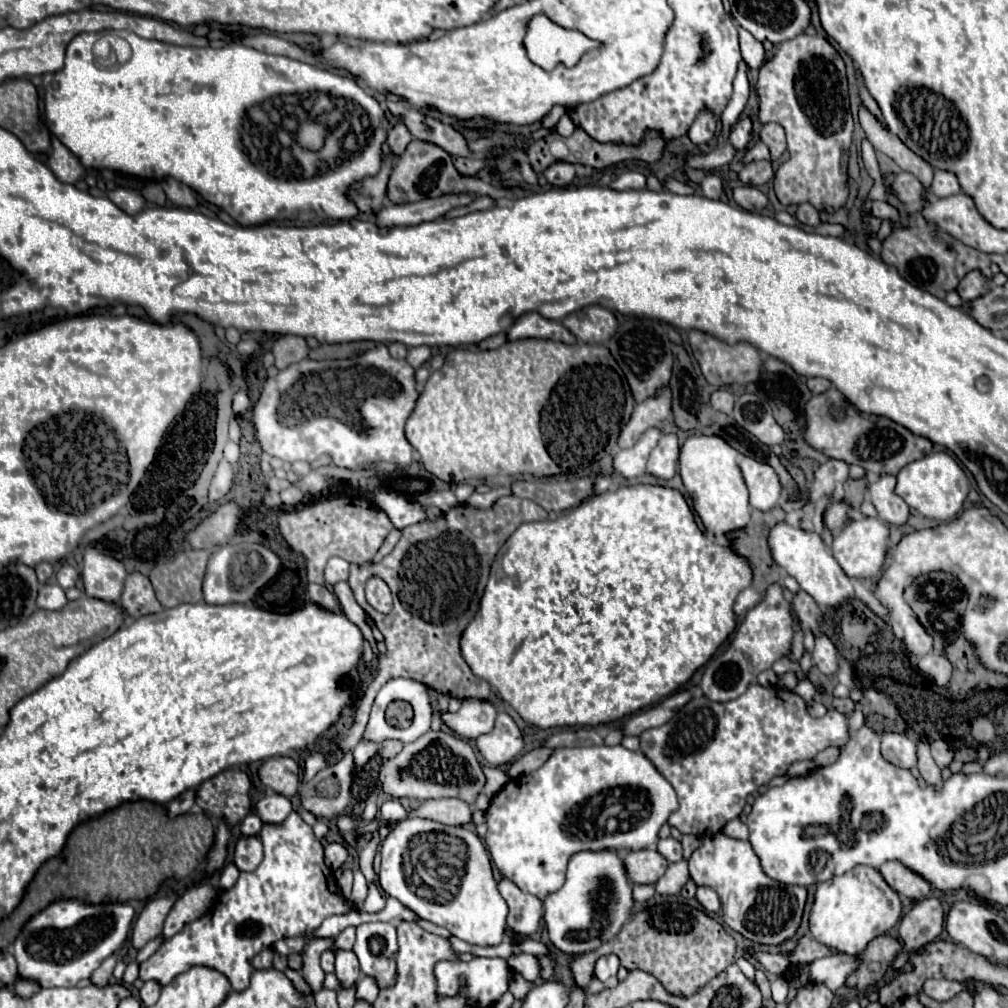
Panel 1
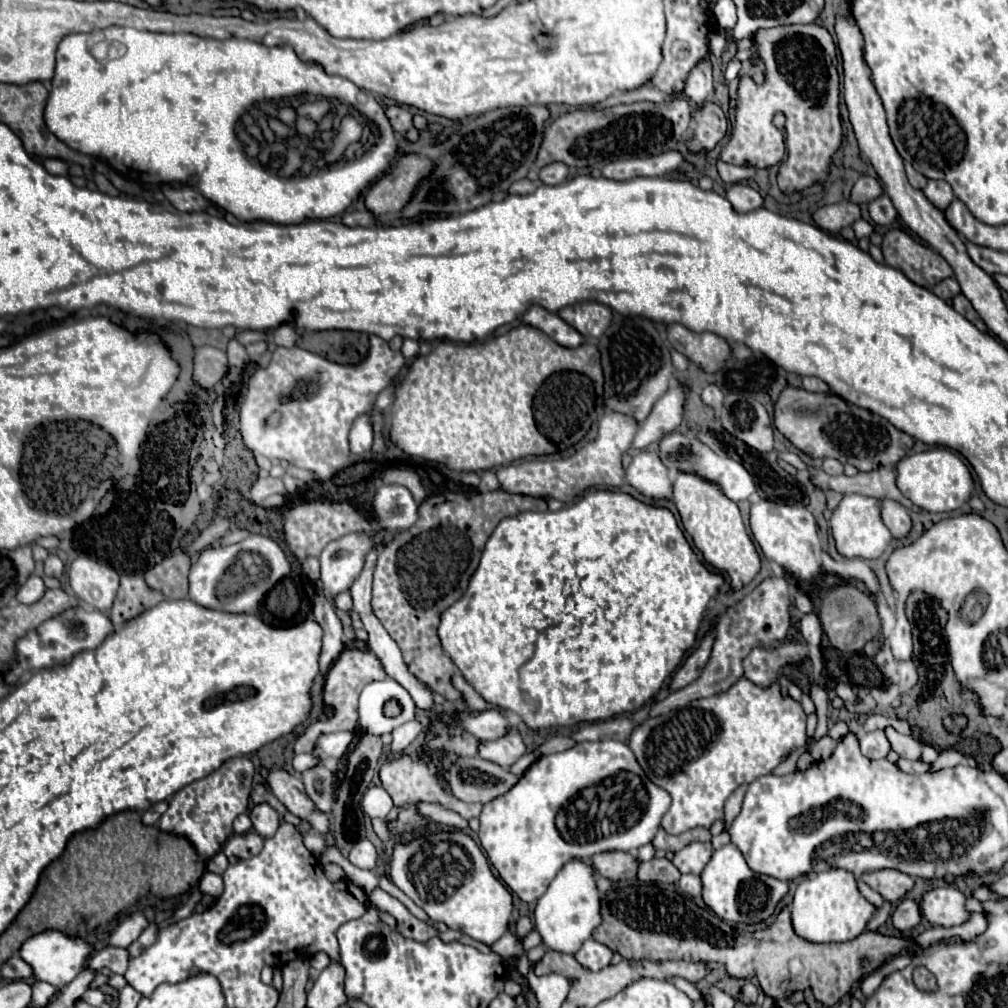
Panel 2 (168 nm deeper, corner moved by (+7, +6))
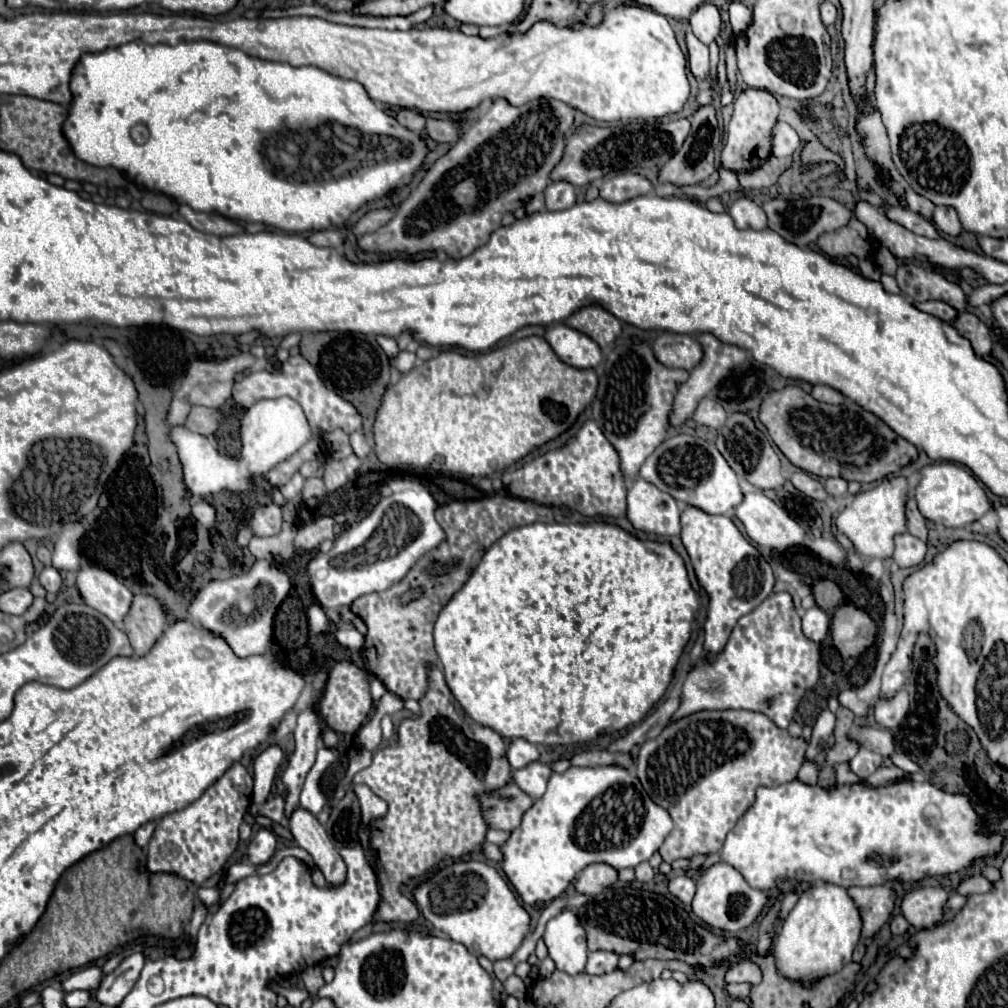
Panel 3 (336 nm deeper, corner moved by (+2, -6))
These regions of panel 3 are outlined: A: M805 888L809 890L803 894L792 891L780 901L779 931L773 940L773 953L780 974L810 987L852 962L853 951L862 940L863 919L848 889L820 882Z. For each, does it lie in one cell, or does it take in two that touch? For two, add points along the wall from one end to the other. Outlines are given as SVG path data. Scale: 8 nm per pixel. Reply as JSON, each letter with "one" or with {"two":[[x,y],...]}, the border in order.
{"A":{"two":[[799,892],[797,901],[779,926]]}}

